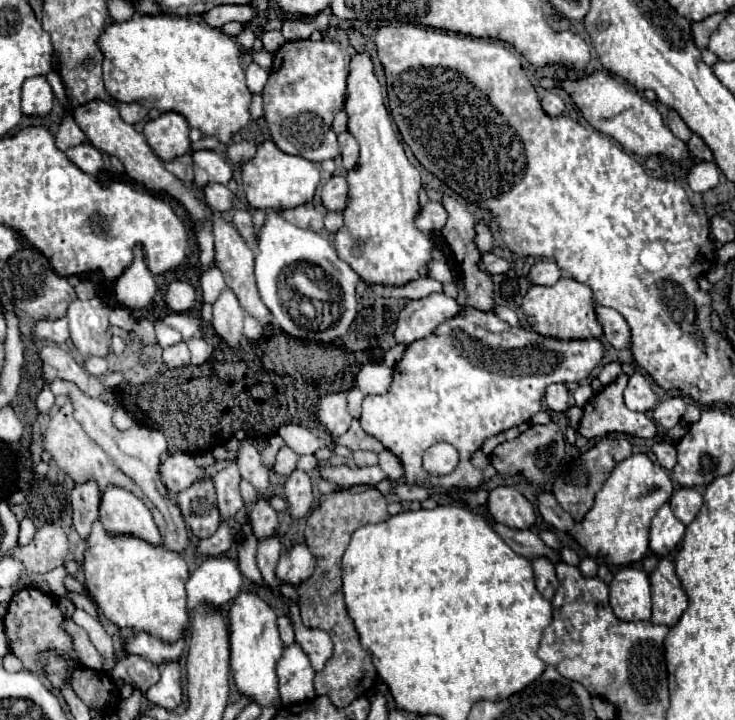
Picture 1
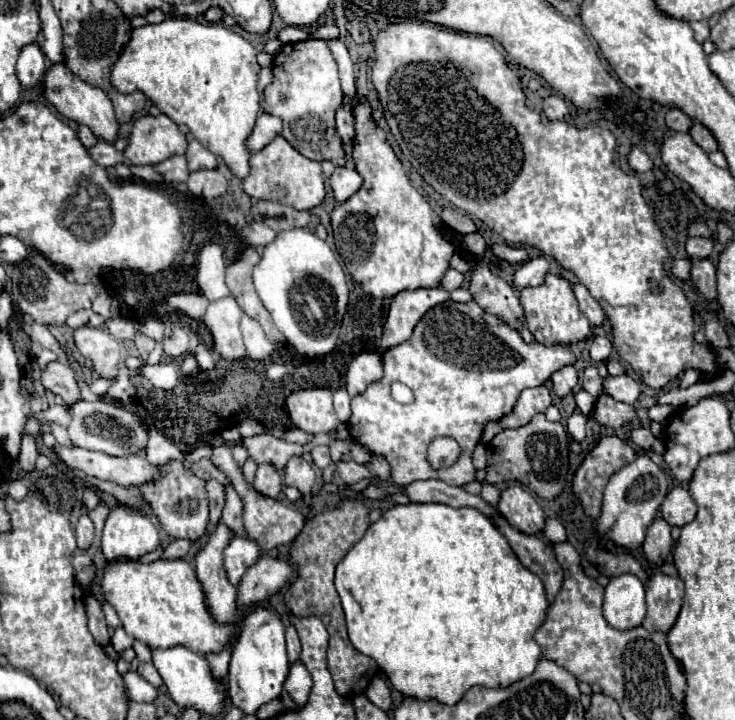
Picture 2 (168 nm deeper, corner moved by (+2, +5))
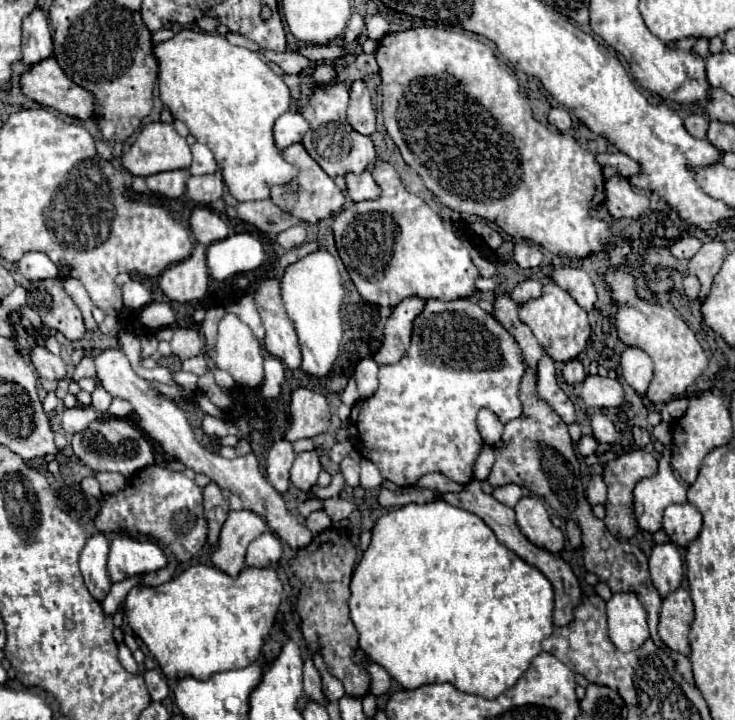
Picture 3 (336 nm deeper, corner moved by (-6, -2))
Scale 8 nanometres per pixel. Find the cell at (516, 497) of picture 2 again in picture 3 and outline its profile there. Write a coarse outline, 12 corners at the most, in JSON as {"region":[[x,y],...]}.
{"region":[[539,497],[515,505],[521,533],[537,547],[559,555],[563,531],[553,527]]}

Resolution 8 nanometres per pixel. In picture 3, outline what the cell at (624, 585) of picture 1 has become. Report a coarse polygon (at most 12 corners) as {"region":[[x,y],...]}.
{"region":[[637,595],[607,601],[609,637],[635,651],[649,629]]}

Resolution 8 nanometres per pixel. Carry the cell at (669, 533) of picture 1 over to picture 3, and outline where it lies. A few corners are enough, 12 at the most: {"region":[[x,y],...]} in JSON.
{"region":[[655,545],[649,573],[661,599],[683,579],[679,549]]}

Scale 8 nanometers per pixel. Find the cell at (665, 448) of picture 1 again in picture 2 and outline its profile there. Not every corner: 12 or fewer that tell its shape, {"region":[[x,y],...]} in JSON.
{"region":[[649,428],[631,432],[631,440],[643,450],[651,450],[655,436]]}

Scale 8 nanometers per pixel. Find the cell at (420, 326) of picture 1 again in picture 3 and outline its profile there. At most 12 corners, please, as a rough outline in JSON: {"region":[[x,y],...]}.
{"region":[[405,299],[383,327],[377,365],[397,363],[409,347],[423,299]]}

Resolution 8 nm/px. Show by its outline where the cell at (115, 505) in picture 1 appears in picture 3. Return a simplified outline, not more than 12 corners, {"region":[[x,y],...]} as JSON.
{"region":[[117,535],[107,571],[113,581],[159,571],[157,543]]}

